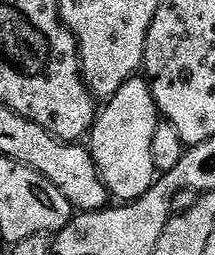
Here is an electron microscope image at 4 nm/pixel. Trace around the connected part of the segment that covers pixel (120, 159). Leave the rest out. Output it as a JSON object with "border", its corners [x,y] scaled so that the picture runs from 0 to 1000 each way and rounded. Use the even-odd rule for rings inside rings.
{"border":[[[633,290],[474,412],[447,451],[409,576],[437,643],[502,757],[567,796],[609,796],[684,757],[730,702],[712,651],[712,529],[749,482],[740,420],[702,337],[660,294]],[[419,553],[419,557],[414,557]]]}

